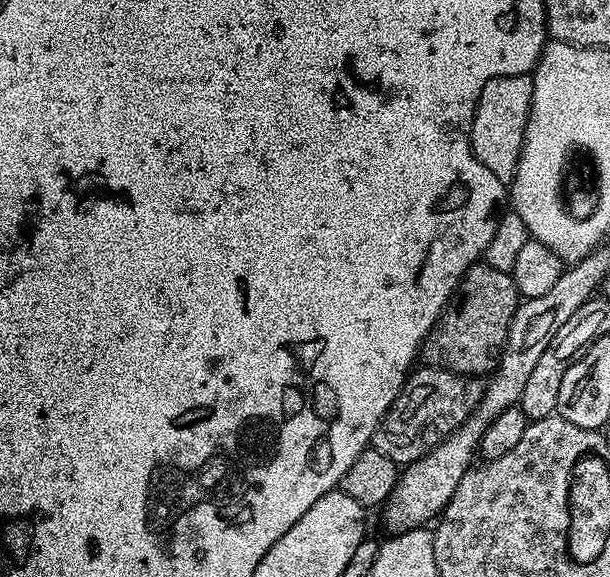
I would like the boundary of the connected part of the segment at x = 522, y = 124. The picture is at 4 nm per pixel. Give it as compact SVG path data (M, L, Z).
M500 74L483 86L473 113L470 146L474 156L485 168L490 169L500 182L510 183L518 168L522 154L523 136L530 114L533 95L533 77L528 74Z

